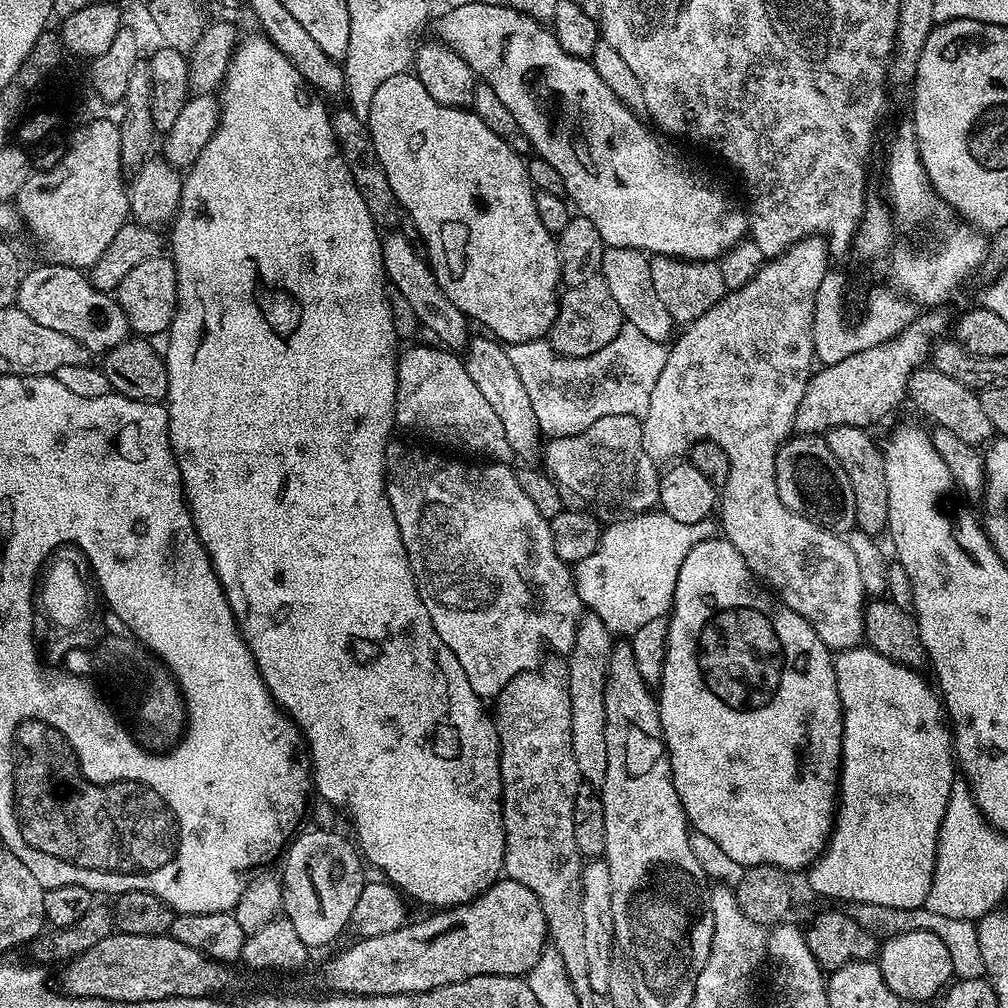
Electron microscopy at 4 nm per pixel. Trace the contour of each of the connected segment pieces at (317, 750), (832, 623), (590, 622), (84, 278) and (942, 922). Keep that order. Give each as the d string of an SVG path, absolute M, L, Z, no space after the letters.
M255 34L255 35L256 35L256 36L248 36L248 37L246 37L246 38L245 38L245 40L244 40L244 37L243 37L243 39L241 39L241 40L240 40L240 41L239 41L239 43L237 43L237 46L236 46L236 51L235 51L235 52L233 52L233 54L232 54L232 61L231 61L231 62L230 62L230 66L229 66L229 67L228 67L228 72L227 72L227 74L226 74L226 75L225 75L225 76L224 76L224 82L223 82L223 85L222 85L222 87L221 87L221 88L220 88L220 89L219 89L219 92L218 92L218 103L219 103L219 105L220 105L220 125L219 125L219 126L217 126L217 128L216 128L216 129L215 129L215 130L214 130L214 134L213 134L213 135L212 135L212 137L211 137L211 138L210 138L210 142L206 142L206 146L205 146L205 147L204 147L204 149L203 149L203 150L202 150L202 154L198 154L198 158L197 158L197 159L196 159L196 160L195 160L195 161L194 161L194 163L192 163L192 166L191 166L191 168L189 168L189 169L187 169L187 172L186 172L186 175L185 175L185 176L184 176L184 185L183 185L183 186L182 186L182 198L181 198L181 199L180 199L180 208L179 208L179 209L178 209L178 210L177 210L177 211L176 211L176 214L175 214L175 217L174 217L174 219L173 219L173 220L172 220L172 221L171 221L171 224L170 224L170 229L171 229L171 228L172 228L172 240L171 240L171 236L170 236L170 259L171 259L171 262L172 262L172 264L173 264L173 266L175 266L175 267L176 267L176 313L175 313L175 314L174 314L174 318L173 318L173 319L172 319L172 324L171 324L171 325L170 325L170 327L168 327L168 330L167 330L167 333L166 333L166 339L168 339L168 349L166 349L166 350L165 350L165 349L163 349L163 352L162 352L162 355L163 355L163 358L164 358L164 365L165 365L165 366L166 366L166 370L167 370L167 371L168 371L168 395L167 395L167 397L166 397L166 407L167 407L167 409L168 409L168 441L169 441L169 442L170 442L170 446L171 446L171 447L172 447L172 452L173 452L173 453L174 453L174 454L175 454L175 455L176 455L176 461L177 461L177 462L178 462L178 470L179 470L179 471L180 471L180 477L181 477L181 478L182 478L182 482L183 482L183 483L184 483L184 498L185 498L185 500L187 500L187 501L188 501L188 508L189 508L189 510L190 510L190 511L192 511L192 521L193 521L193 522L194 522L194 526L195 526L195 527L196 527L196 533L197 533L197 534L198 534L198 538L199 538L199 539L200 539L200 540L201 540L201 541L202 541L202 542L203 542L203 544L204 544L204 548L205 548L205 549L206 549L206 551L208 551L208 557L209 557L209 558L211 558L211 559L212 559L212 565L213 565L213 566L214 566L214 570L215 570L215 571L216 571L216 577L217 577L217 578L218 578L218 582L219 582L219 583L220 583L220 585L221 585L221 586L222 586L222 590L223 590L223 591L224 591L224 593L225 593L225 594L226 594L226 602L230 602L230 610L231 610L231 611L232 611L232 613L233 613L233 614L234 614L234 618L235 618L235 619L236 619L236 624L237 624L237 625L238 625L238 626L239 626L239 627L240 627L240 633L241 633L241 634L242 634L242 638L243 638L243 639L244 639L244 641L245 641L245 642L246 642L246 646L247 646L247 647L248 647L248 649L249 649L249 650L250 650L250 654L251 654L251 655L252 655L252 657L253 657L253 658L254 658L254 662L255 662L255 663L256 663L256 665L257 665L257 666L258 666L258 670L259 670L259 671L260 671L260 677L261 677L261 678L262 678L262 682L263 682L263 683L264 683L264 685L266 685L266 687L268 687L268 692L269 692L269 693L270 693L270 694L271 694L271 696L272 696L272 697L273 697L273 698L274 698L274 702L275 702L275 703L276 703L276 704L277 704L277 705L278 705L278 706L279 706L279 708L281 708L281 710L283 710L283 711L284 711L284 713L286 713L286 715L287 715L287 716L288 716L288 717L289 717L289 718L290 718L290 719L291 719L291 720L293 720L293 721L294 721L294 722L295 722L295 724L296 724L296 725L298 725L298 726L299 726L299 727L300 727L300 733L301 733L301 735L303 735L303 736L304 736L304 738L305 738L305 741L306 741L306 743L307 743L307 746L308 746L308 759L309 759L309 761L310 761L310 763L311 763L311 766L312 766L312 782L313 782L313 785L314 785L314 792L315 792L315 795L316 795L316 796L317 796L317 797L319 797L319 799L322 799L322 800L324 800L324 801L326 801L326 802L327 802L327 803L328 803L328 804L331 804L331 805L332 805L332 807L333 807L333 808L335 808L335 809L337 809L337 810L339 810L339 811L340 811L340 812L341 812L341 813L343 813L343 815L344 815L344 812L345 812L345 814L346 814L346 815L348 815L348 820L349 820L349 822L350 822L350 823L352 823L352 828L353 828L353 830L354 830L354 831L356 831L356 836L355 836L355 835L354 835L354 840L355 840L355 843L356 843L356 844L357 844L357 845L358 845L358 851L359 851L359 853L360 853L360 855L361 855L361 857L363 857L363 859L364 859L364 860L365 860L365 861L367 861L367 863L368 863L368 864L369 864L369 865L371 865L371 864L370 864L370 863L372 863L372 864L373 864L373 866L374 866L374 867L376 867L376 868L381 868L381 870L382 870L382 871L384 871L384 873L382 873L382 876L383 876L383 879L384 879L384 880L385 880L385 881L387 881L387 883L389 883L389 884L391 884L391 885L392 885L392 887L393 887L393 888L398 888L398 889L400 889L400 891L401 891L401 893L403 893L403 895L404 895L404 896L405 896L405 897L408 897L408 898L411 898L411 896L413 896L413 898L414 898L414 899L416 899L416 900L417 900L417 902L418 902L418 903L420 903L420 904L433 904L433 905L432 905L432 906L431 906L431 907L432 907L432 908L433 908L433 909L436 909L436 910L443 910L443 909L445 909L445 908L447 908L447 907L449 907L449 906L455 906L455 905L457 905L457 904L469 904L469 902L471 902L471 901L472 901L472 900L473 900L473 898L474 898L474 897L476 897L476 896L480 896L480 895L482 895L482 893L483 893L483 892L485 892L485 891L486 891L486 890L487 890L487 889L488 889L488 888L489 888L489 886L491 886L491 884L495 884L495 883L496 883L496 881L497 881L497 880L499 880L499 879L501 879L501 876L502 876L502 873L503 873L503 871L504 871L504 864L503 864L503 854L504 854L504 830L503 830L503 811L502 811L502 809L501 809L501 808L500 808L500 739L499 739L499 738L498 738L498 734L497 734L497 733L496 733L496 722L495 722L495 719L493 719L493 717L492 717L492 716L491 716L491 715L490 715L490 712L489 712L489 709L488 709L488 712L487 712L487 710L486 710L486 709L484 709L484 704L485 704L485 701L484 701L484 700L483 700L483 699L482 699L482 698L481 698L481 696L479 696L479 695L478 695L478 694L474 694L474 689L472 689L472 688L471 688L471 686L470 686L470 678L469 678L469 677L468 677L468 675L467 675L467 674L466 674L466 670L462 670L462 662L458 662L458 658L454 658L454 650L450 650L450 646L446 646L446 642L442 642L442 638L438 638L438 630L434 630L434 622L430 622L430 614L426 614L426 606L425 606L425 605L424 605L424 603L423 603L423 602L422 602L422 598L421 598L421 597L420 597L420 595L419 595L419 594L418 594L418 586L417 586L417 585L416 585L416 579L415 579L415 578L414 578L414 574L413 574L413 573L412 573L412 568L411 568L411 567L410 567L410 565L409 565L409 564L408 564L408 555L407 555L407 554L406 554L406 546L405 546L405 545L404 545L404 543L403 543L403 542L402 542L402 534L401 534L401 533L400 533L400 531L399 531L399 530L398 530L398 522L397 522L397 521L396 521L396 519L395 519L395 518L394 518L394 510L393 510L393 509L392 509L392 507L391 507L391 506L390 506L390 502L389 502L389 501L388 501L388 491L387 491L387 490L386 490L386 486L385 486L385 485L384 485L384 459L385 459L385 458L386 458L386 450L387 450L387 449L388 449L388 445L389 445L389 443L390 443L390 441L391 441L391 440L392 440L392 439L393 439L393 436L392 436L392 428L393 428L393 429L395 429L395 428L396 428L396 427L397 427L397 423L396 423L396 361L397 361L397 359L398 359L398 347L397 347L397 348L396 348L396 344L397 344L397 345L398 345L398 337L397 337L397 335L396 335L396 331L395 331L395 330L394 330L394 322L393 322L393 321L392 321L392 315L391 315L391 314L390 314L390 306L389 306L389 305L388 305L388 294L387 294L387 291L386 291L386 277L385 277L385 274L384 274L384 263L383 263L383 262L382 262L382 236L381 236L381 233L380 233L380 232L379 232L379 231L378 231L378 226L377 226L377 225L376 225L376 223L375 223L375 222L374 222L374 218L370 218L370 210L366 210L366 202L362 202L362 194L358 194L358 186L354 186L354 178L350 178L350 170L349 170L349 169L348 169L348 167L347 167L347 166L346 166L346 162L345 162L345 161L344 161L344 155L343 155L343 154L341 154L341 153L340 153L340 151L339 151L339 150L338 150L338 146L337 146L337 145L336 145L336 139L335 139L335 138L334 138L334 130L333 130L333 129L332 129L332 117L331 117L331 115L330 115L330 108L327 108L327 106L326 106L326 105L324 105L324 104L323 104L323 102L324 102L324 103L325 103L325 101L324 101L324 100L323 100L323 99L321 99L321 97L320 97L320 96L319 96L319 95L316 95L316 94L313 94L313 93L312 93L312 92L311 92L311 91L310 91L310 88L309 88L309 85L307 85L307 84L305 84L305 82L304 82L304 79L303 79L303 78L302 78L302 74L298 74L298 70L294 70L294 66L293 66L293 65L292 65L292 63L290 63L290 62L289 62L289 60L288 60L288 59L286 59L286 58L285 58L285 56L284 56L284 55L283 55L283 54L282 54L282 50L278 50L278 49L277 49L277 48L275 48L275 46L273 46L273 44L272 44L272 43L271 43L271 42L270 42L270 41L269 41L269 40L268 40L268 38L267 38L267 36L265 36L265 35L263 35L263 34Z
M819 235L806 236L802 240L797 240L781 256L773 256L763 264L754 274L754 278L750 278L750 282L746 282L741 288L731 289L717 304L710 306L710 310L706 310L706 314L702 314L702 318L687 325L681 331L684 333L680 337L677 335L671 341L666 366L662 366L662 374L658 374L658 382L654 382L654 394L650 394L650 410L646 410L646 414L642 417L642 442L646 446L646 454L650 454L650 458L657 462L675 461L703 440L718 442L718 446L722 446L722 450L726 450L726 454L730 458L730 478L726 478L726 482L722 486L722 495L718 500L718 524L722 529L723 539L729 540L738 550L738 554L742 554L742 558L753 576L763 581L773 593L778 594L778 598L786 606L790 606L790 610L794 610L799 616L806 618L806 622L810 622L810 626L818 634L818 638L822 638L822 642L828 649L843 650L857 647L865 639L866 593L858 571L858 562L854 559L854 550L850 550L847 539L843 535L827 532L825 528L819 528L814 522L794 514L794 510L787 508L782 502L782 498L778 498L778 486L776 485L776 455L780 445L793 435L798 414L798 402L802 402L802 394L806 394L808 381L814 375L814 367L812 368L816 355L812 341L814 298L818 294L818 286L821 284L822 278L826 278L826 274L830 271L828 260L830 261L828 245Z
M581 615L574 646L566 656L570 674L570 726L574 762L578 762L581 781L593 786L599 786L606 774L606 678L613 647L614 637L602 626L602 618Z
M45 262L20 277L16 304L30 314L34 322L70 334L74 342L82 342L90 354L103 354L129 339L128 319L122 306L109 293L93 288L91 279L81 269L65 264Z
M848 904L846 912L852 917L853 922L865 928L867 932L883 934L885 937L897 936L902 932L938 934L938 938L942 938L946 950L950 950L954 972L959 979L976 980L985 975L982 950L978 946L978 930L973 921L962 918L945 918L943 914L934 914L934 910L930 910L926 906L914 910L902 910L901 908L887 908L873 904Z

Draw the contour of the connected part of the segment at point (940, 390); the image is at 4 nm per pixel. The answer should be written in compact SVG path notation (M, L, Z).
M921 366L910 374L908 383L907 399L912 400L912 404L937 428L950 430L950 434L962 438L962 442L973 446L984 446L993 439L994 429L990 422L986 410L982 410L977 389L962 386L962 382L957 382L954 378L949 378L947 374L938 374L931 366Z

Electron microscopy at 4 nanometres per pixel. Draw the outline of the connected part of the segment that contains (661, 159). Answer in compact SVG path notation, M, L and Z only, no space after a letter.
M504 2L498 5L471 3L468 6L449 7L445 11L436 20L435 39L453 48L464 59L466 66L470 66L470 70L474 70L474 74L483 83L489 84L494 90L494 94L498 94L498 102L502 102L502 106L506 106L506 110L510 110L510 114L514 114L514 122L518 122L522 134L528 139L531 151L539 159L550 162L550 166L554 166L554 170L558 170L558 175L562 177L564 196L571 201L579 215L590 218L590 222L594 222L598 234L604 239L607 247L636 248L639 252L651 254L653 257L674 256L678 260L716 260L745 239L748 232L748 217L745 209L743 207L736 208L734 201L727 200L718 189L711 188L670 145L663 144L659 140L661 137L647 123L644 125L640 121L641 117L620 101L613 90L606 86L606 82L602 82L591 62L583 56L566 54L566 50L562 50L562 46L558 46L558 38L552 33L551 27L508 7Z

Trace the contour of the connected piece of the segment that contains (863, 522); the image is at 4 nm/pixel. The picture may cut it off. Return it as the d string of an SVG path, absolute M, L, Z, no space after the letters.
M834 426L827 432L826 439L830 454L842 462L842 470L846 470L846 478L850 478L850 487L854 489L856 528L879 537L888 527L888 495L884 454L881 445L872 441L872 434L869 429L858 426Z

